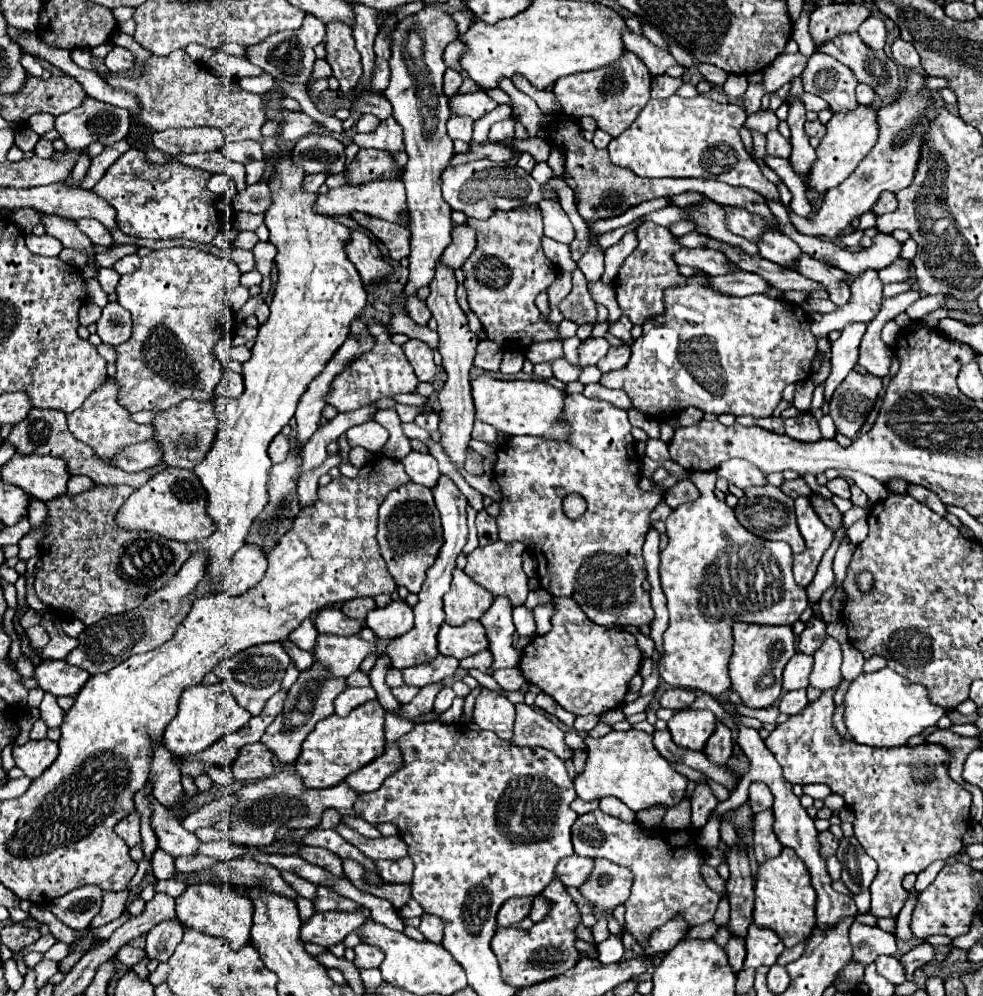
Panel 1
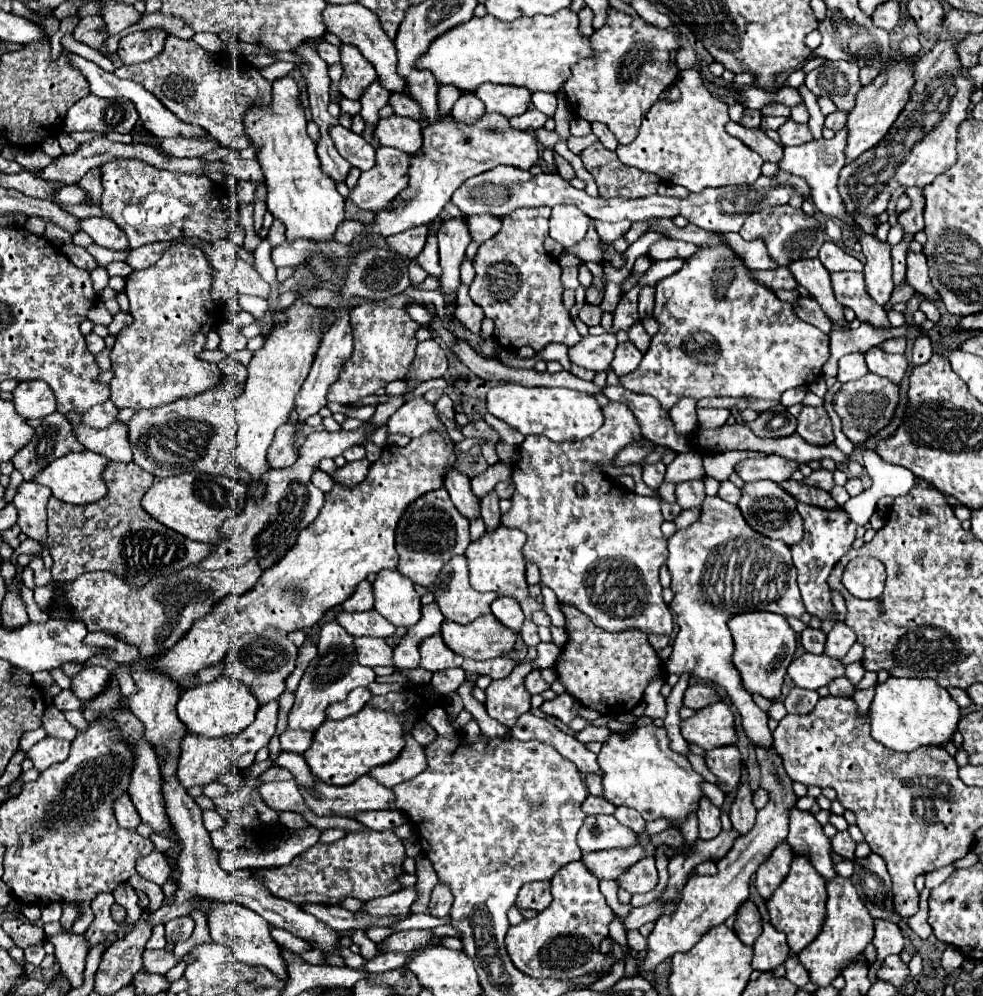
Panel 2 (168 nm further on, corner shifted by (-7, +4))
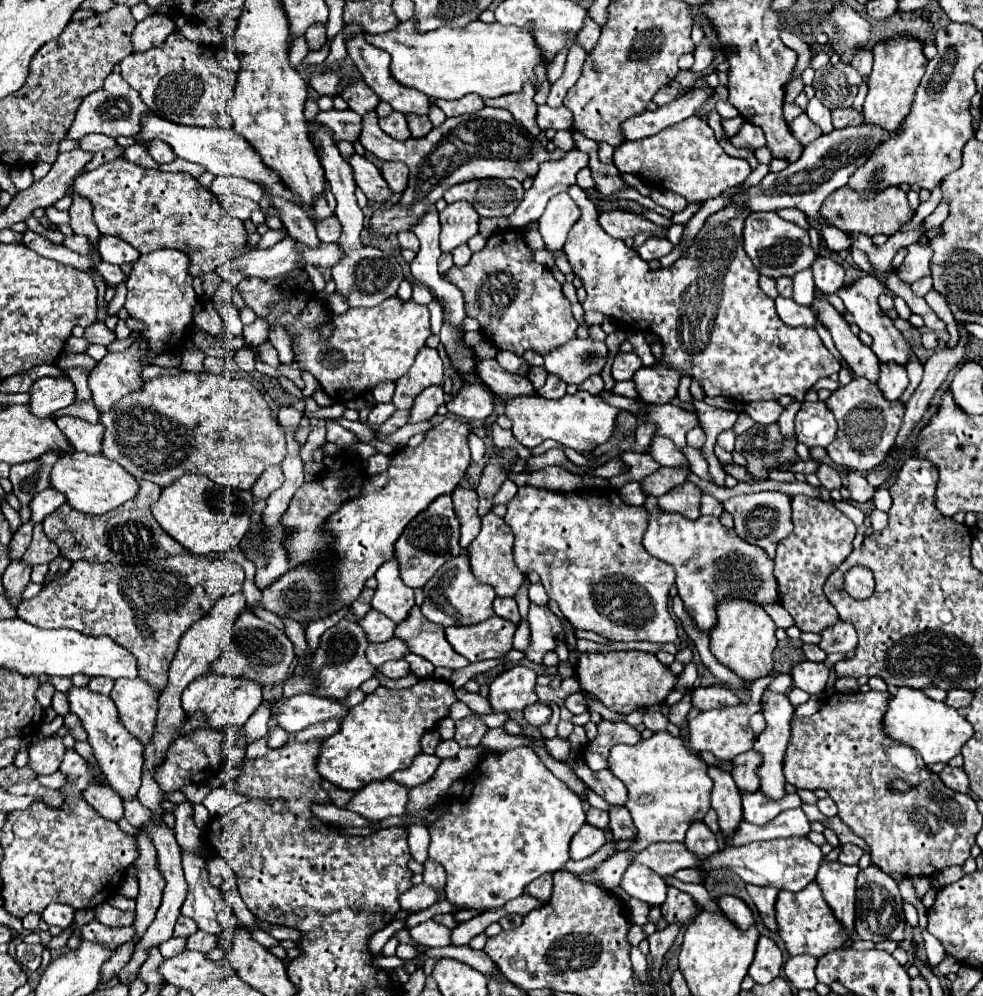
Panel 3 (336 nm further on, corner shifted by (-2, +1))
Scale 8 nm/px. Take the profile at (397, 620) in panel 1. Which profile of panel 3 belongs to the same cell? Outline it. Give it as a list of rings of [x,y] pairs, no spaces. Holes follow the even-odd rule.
[[[397,557],[383,563],[381,569],[375,573],[375,577],[379,585],[371,601],[371,607],[387,615],[391,621],[401,623],[409,615],[409,609],[415,605],[415,599],[413,589],[407,587],[399,575]]]

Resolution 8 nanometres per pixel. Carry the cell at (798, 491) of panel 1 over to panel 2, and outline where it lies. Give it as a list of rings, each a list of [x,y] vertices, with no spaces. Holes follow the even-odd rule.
[[[820,468],[818,472],[812,472],[810,476],[805,477],[804,484],[806,484],[806,486],[816,486],[816,488],[822,488],[822,490],[830,490],[830,488],[834,486],[832,472]]]

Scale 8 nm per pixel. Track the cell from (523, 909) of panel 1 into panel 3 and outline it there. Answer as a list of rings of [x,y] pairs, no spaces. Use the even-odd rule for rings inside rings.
[[[541,875],[541,879],[535,879],[533,883],[529,883],[529,887],[525,887],[525,893],[535,895],[541,901],[549,901],[551,889],[553,889],[553,875]]]

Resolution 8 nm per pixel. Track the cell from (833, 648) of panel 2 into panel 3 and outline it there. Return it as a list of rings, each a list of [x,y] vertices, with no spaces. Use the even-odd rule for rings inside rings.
[[[837,621],[835,625],[827,627],[825,631],[821,631],[821,641],[819,647],[827,653],[849,653],[853,651],[857,645],[857,635],[855,635],[855,627],[849,621]]]

